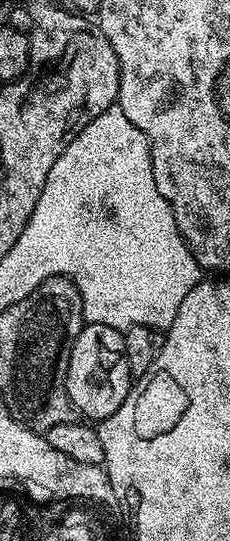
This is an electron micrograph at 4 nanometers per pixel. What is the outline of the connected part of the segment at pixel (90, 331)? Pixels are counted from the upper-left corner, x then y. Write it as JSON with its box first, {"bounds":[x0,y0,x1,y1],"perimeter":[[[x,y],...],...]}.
{"bounds":[65,323,131,421],"perimeter":[[[85,323],[69,354],[65,384],[69,400],[80,414],[82,411],[86,415],[82,415],[86,420],[100,421],[111,417],[129,396],[131,386],[124,334],[116,327]]]}

